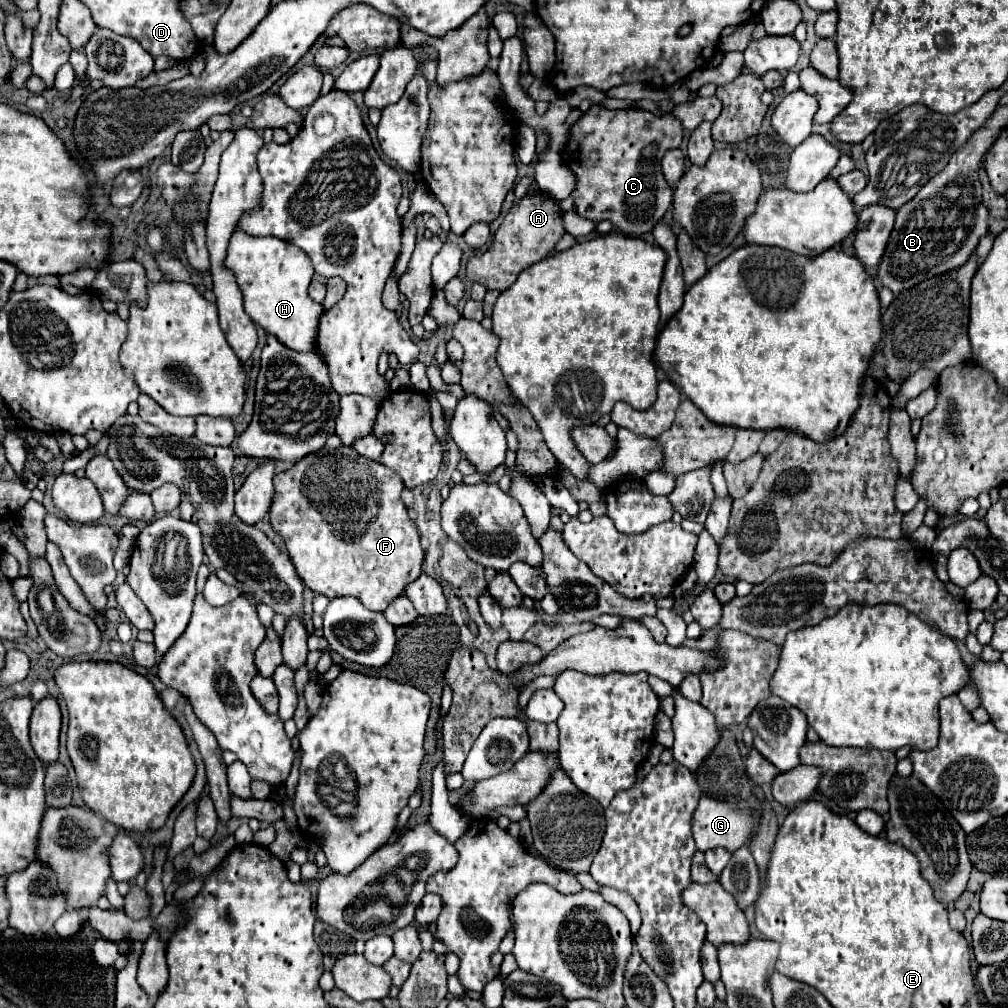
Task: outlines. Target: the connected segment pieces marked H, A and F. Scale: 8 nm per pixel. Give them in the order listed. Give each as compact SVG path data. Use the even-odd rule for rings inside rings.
M236 229L228 243L224 267L236 277L236 285L244 299L244 311L254 323L294 351L312 351L316 325L324 309L308 297L306 289L312 279L312 263L302 249L276 237L252 237Z
M542 191L528 193L520 201L512 203L508 215L494 233L490 247L484 253L474 253L468 259L466 279L470 279L472 283L480 283L486 289L504 291L516 281L522 269L526 269L530 263L548 257L554 251L556 243L562 239L562 235L566 235L566 229L560 201Z
M336 447L336 449L320 449L316 453L310 453L308 457L296 461L288 471L284 473L278 473L274 477L274 489L276 489L276 495L274 495L274 501L272 501L272 507L270 507L270 525L272 529L282 537L286 549L288 549L288 555L290 555L290 561L294 563L300 579L304 581L304 585L308 589L312 589L314 593L320 593L320 595L326 595L328 599L332 597L342 597L342 595L352 595L356 597L366 609L370 611L384 611L388 607L388 601L392 601L394 597L398 597L402 591L404 591L404 585L408 581L414 581L420 573L422 573L422 559L424 559L424 549L420 547L420 537L418 537L418 529L416 525L412 523L412 519L408 517L406 513L406 507L400 499L400 493L404 489L400 477L396 477L396 473L392 473L392 469L384 467L382 463L378 461L372 461L372 459L366 459L362 455L358 455L352 447Z

